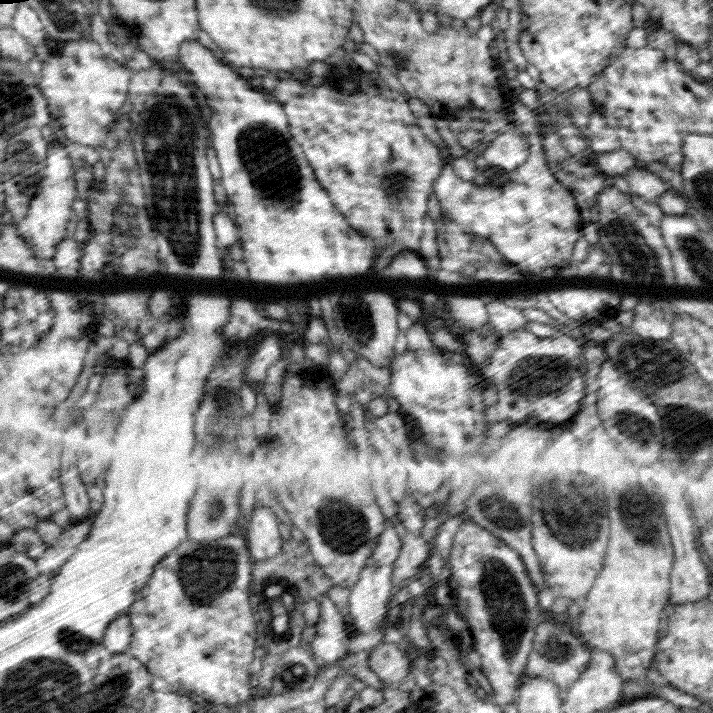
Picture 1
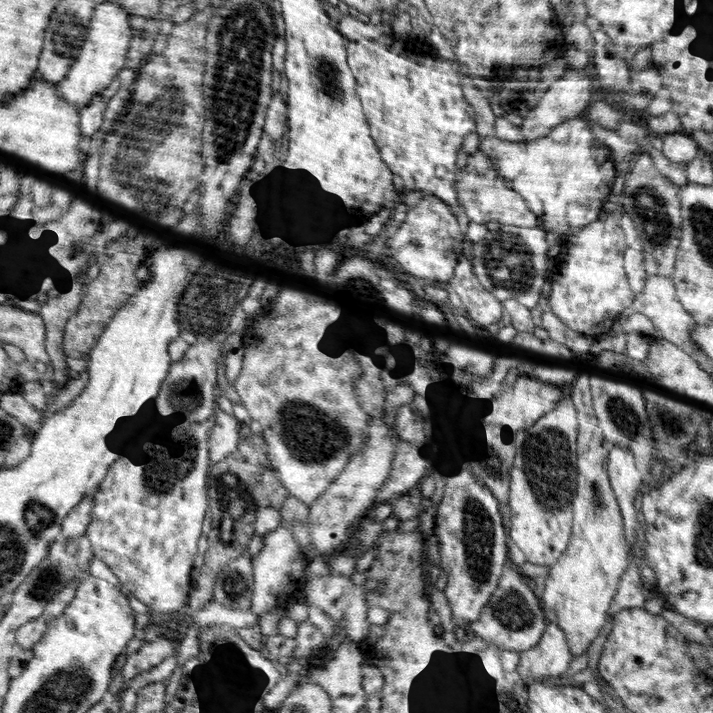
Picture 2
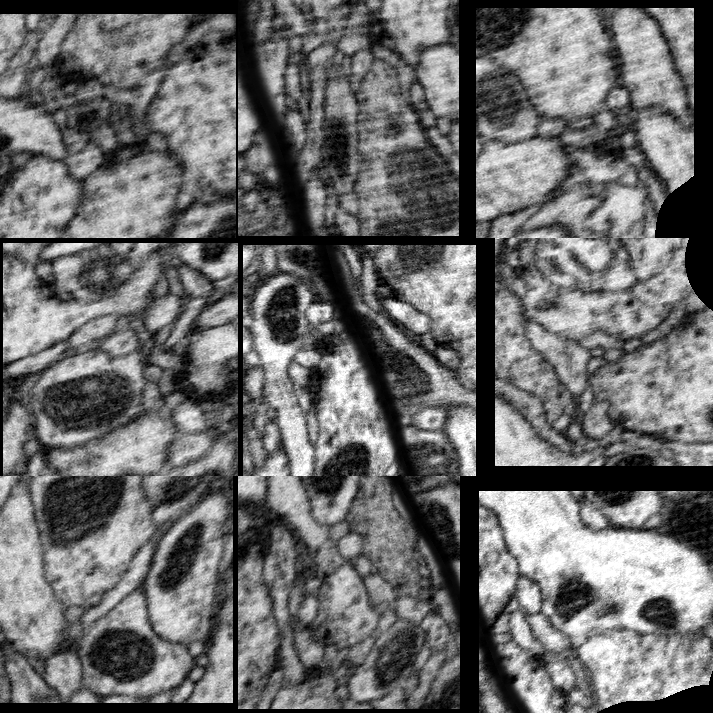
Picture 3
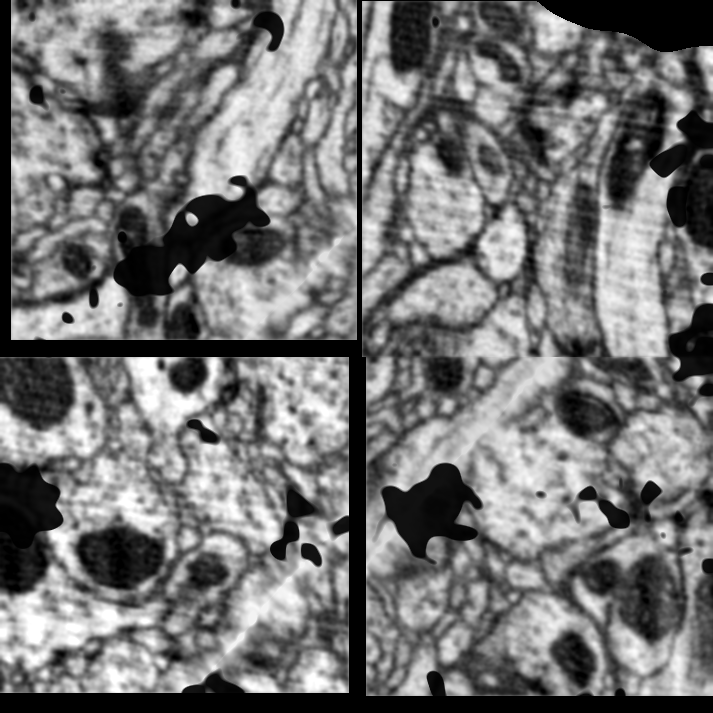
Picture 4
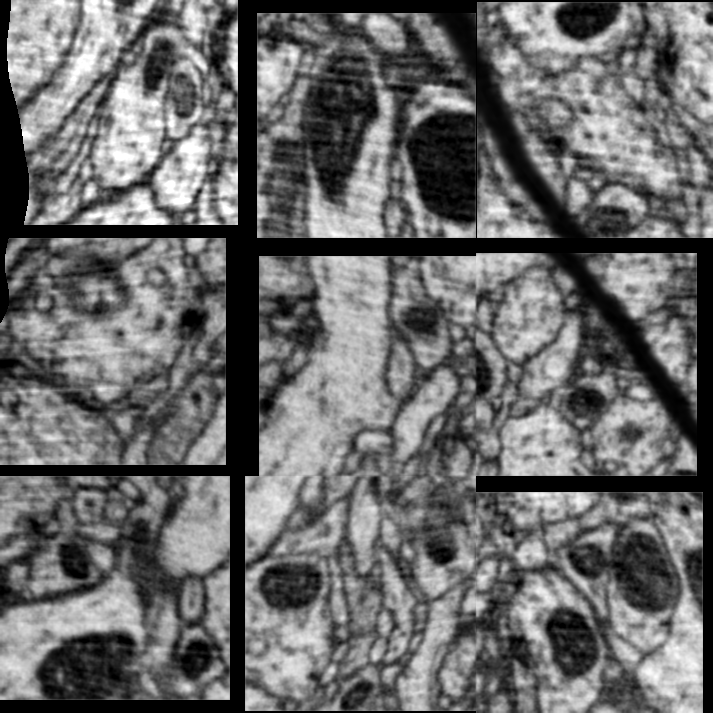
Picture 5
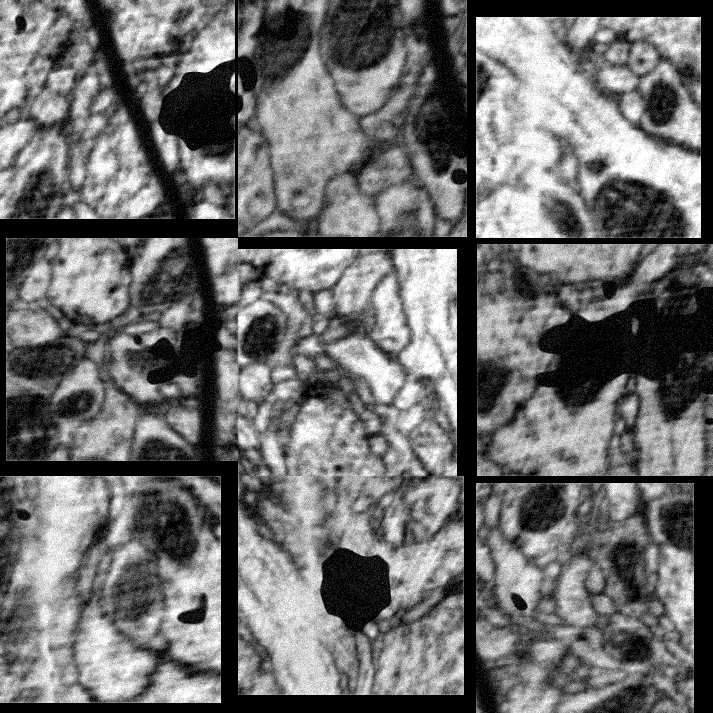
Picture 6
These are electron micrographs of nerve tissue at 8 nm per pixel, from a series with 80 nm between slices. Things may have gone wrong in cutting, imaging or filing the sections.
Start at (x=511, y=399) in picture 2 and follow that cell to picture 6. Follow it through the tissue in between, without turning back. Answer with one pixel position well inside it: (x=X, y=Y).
(x=187, y=422)

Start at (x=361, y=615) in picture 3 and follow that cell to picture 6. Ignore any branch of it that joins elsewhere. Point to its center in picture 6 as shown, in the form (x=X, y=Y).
(x=573, y=598)

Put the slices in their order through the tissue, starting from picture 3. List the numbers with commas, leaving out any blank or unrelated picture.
3, 2, 1, 6, 5, 4

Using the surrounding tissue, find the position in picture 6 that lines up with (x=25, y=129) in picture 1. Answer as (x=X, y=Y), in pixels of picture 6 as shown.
(x=132, y=550)

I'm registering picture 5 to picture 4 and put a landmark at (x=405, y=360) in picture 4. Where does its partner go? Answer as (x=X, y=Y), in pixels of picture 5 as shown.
(x=468, y=365)

